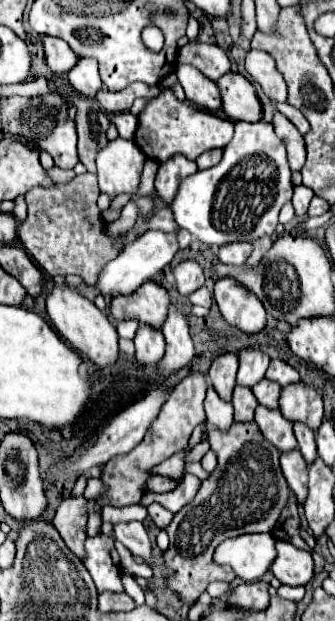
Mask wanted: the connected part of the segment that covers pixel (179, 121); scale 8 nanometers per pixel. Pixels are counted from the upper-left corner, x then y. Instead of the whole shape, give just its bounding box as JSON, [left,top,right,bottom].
[134,89,234,163]

